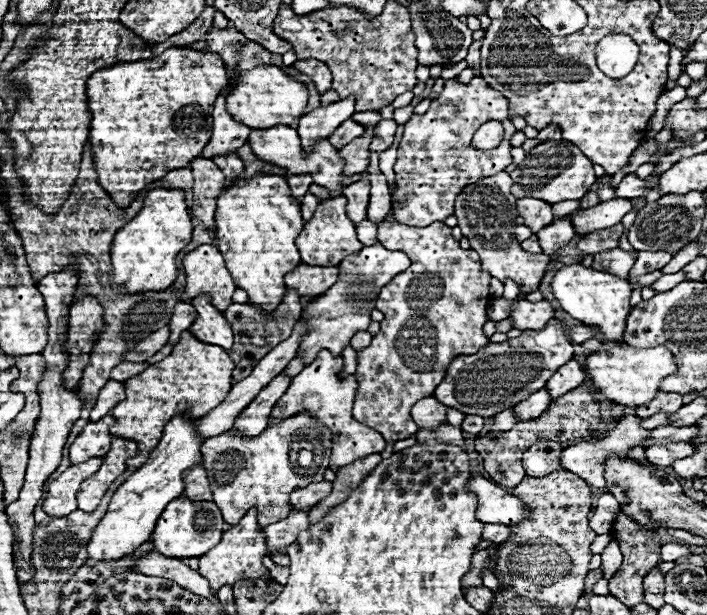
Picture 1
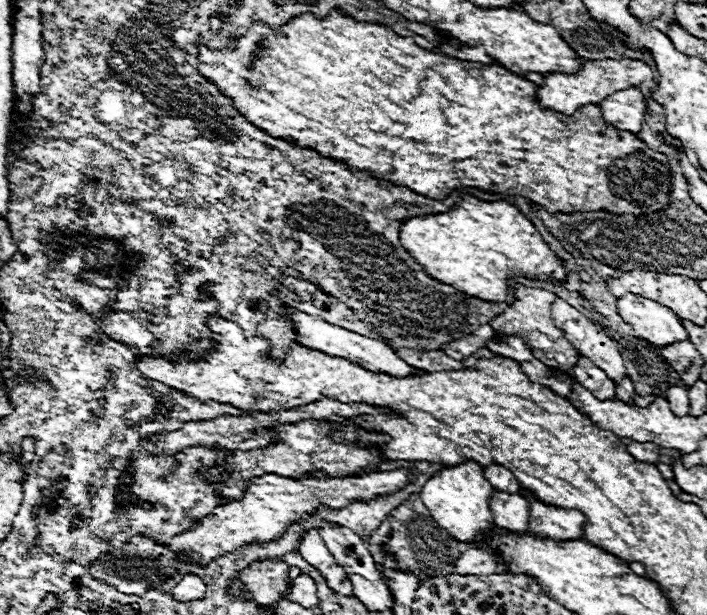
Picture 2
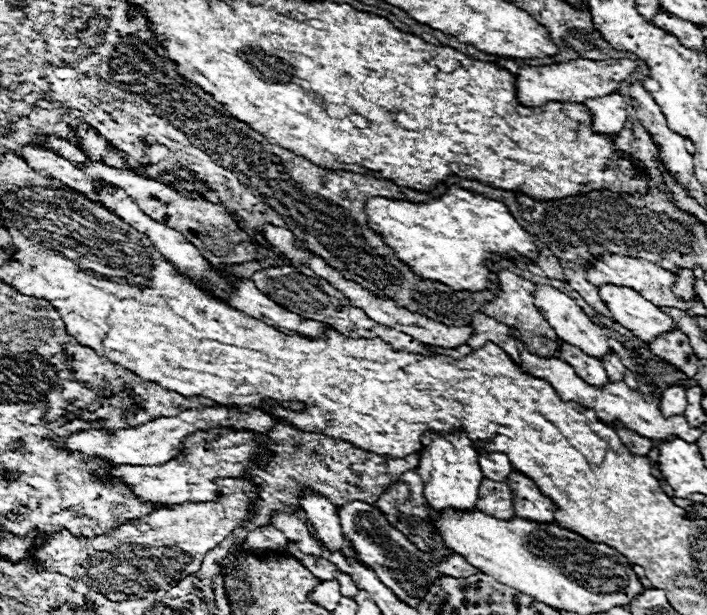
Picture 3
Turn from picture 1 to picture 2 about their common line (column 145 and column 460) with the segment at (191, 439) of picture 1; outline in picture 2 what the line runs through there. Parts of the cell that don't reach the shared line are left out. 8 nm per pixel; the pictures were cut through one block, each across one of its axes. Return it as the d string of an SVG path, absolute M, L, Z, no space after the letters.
M464 462L458 466L446 466L442 472L434 474L422 488L422 502L428 506L428 512L432 518L436 518L436 524L448 534L452 534L458 542L472 544L474 538L482 532L492 532L496 528L494 516L490 510L490 498L494 494L494 488L482 474L482 466L476 462Z

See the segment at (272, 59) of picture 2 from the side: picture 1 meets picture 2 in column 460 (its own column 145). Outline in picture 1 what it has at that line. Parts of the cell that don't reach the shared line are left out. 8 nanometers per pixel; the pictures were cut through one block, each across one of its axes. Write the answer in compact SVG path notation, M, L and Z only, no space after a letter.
M188 48L168 50L152 60L112 66L88 78L86 96L88 110L92 112L88 140L92 146L94 168L98 174L98 184L110 194L118 208L128 208L134 196L150 182L164 178L170 170L190 166L190 162L200 156L212 136L212 106L218 94L228 88L228 80L230 74L218 54Z

